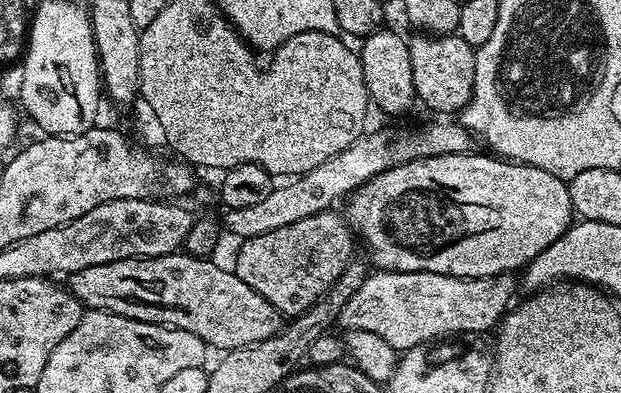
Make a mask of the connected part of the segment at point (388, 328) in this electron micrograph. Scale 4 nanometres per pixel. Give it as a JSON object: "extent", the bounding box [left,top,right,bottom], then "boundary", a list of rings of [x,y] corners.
{"extent":[338,271,518,350],"boundary":[[[373,271],[362,286],[358,286],[358,294],[346,302],[338,319],[339,326],[344,330],[357,328],[368,330],[378,338],[386,341],[390,347],[397,350],[407,350],[417,346],[427,345],[427,340],[436,340],[439,336],[460,336],[463,332],[484,332],[487,328],[495,329],[502,317],[509,311],[508,299],[518,284],[512,281],[511,275],[487,276],[481,280],[463,280],[460,276],[443,276],[433,272],[381,272]]]}

